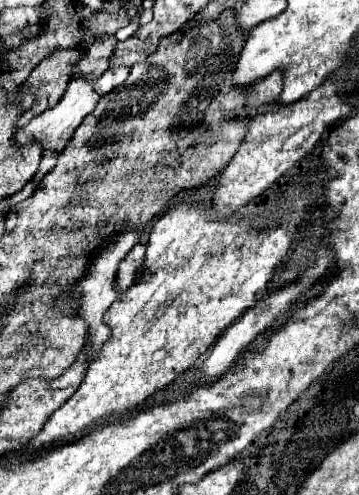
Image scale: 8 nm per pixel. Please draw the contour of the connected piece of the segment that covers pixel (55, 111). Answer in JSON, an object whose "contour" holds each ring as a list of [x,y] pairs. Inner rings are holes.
{"contour":[[[76,76],[76,78],[68,84],[68,88],[66,88],[62,100],[60,100],[52,110],[46,110],[46,112],[42,112],[42,114],[34,116],[24,128],[18,130],[16,140],[18,140],[20,144],[26,144],[26,142],[30,142],[30,140],[42,140],[42,144],[46,144],[46,152],[44,152],[44,158],[42,158],[42,162],[40,162],[40,168],[38,168],[38,174],[36,174],[36,180],[34,180],[36,184],[44,178],[44,174],[48,174],[48,172],[56,166],[56,160],[58,160],[58,156],[62,154],[64,146],[70,142],[72,134],[74,134],[76,128],[82,124],[82,118],[84,118],[86,114],[90,114],[90,112],[96,108],[98,100],[100,100],[100,94],[94,90],[94,78]]]}

